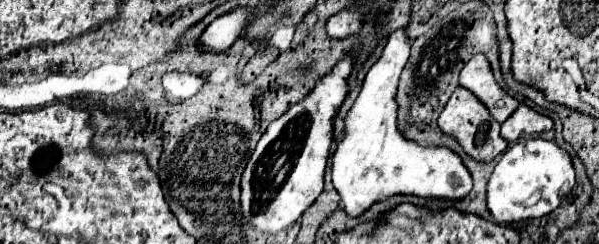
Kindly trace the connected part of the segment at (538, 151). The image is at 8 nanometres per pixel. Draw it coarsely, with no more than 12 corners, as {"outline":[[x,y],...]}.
{"outline":[[521,139],[487,183],[501,225],[543,217],[573,187],[571,155]]}

